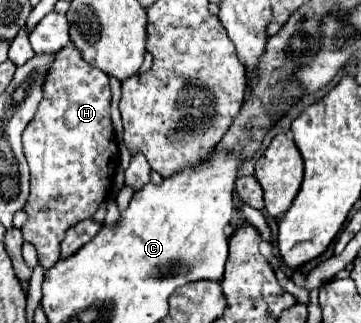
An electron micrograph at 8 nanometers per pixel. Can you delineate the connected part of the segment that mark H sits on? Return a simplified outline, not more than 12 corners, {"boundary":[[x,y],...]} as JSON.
{"boundary":[[73,44],[23,132],[45,272],[113,186],[109,76]]}

